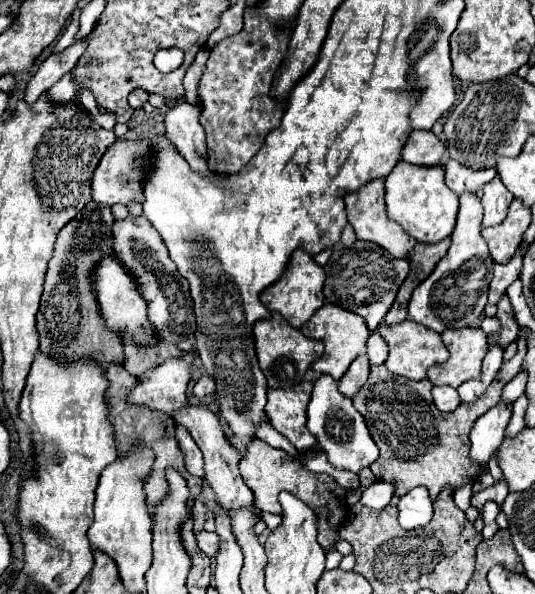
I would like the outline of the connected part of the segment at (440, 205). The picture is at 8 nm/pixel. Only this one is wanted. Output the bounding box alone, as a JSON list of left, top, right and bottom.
[386,160,458,242]

